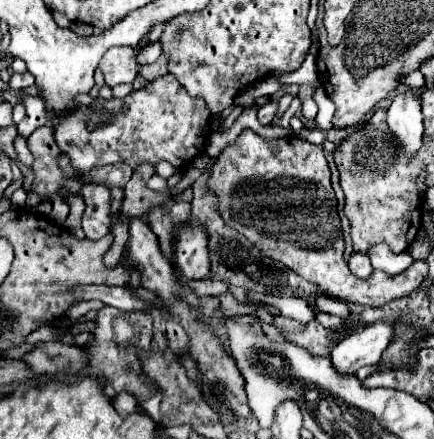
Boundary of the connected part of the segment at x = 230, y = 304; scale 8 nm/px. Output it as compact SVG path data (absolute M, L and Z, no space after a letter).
M230 292L218 295L218 299L221 303L221 310L226 318L236 315L251 315L255 314L257 311L255 307L239 303Z

